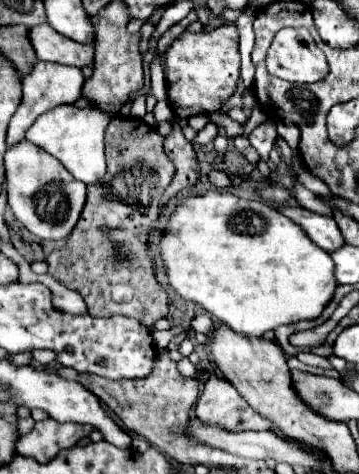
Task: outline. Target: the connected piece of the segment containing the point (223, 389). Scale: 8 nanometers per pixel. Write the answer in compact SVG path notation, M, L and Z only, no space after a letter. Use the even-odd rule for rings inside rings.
M211 376L197 402L197 418L205 424L221 424L229 432L241 430L273 430L275 424L249 408L241 394L221 376Z

